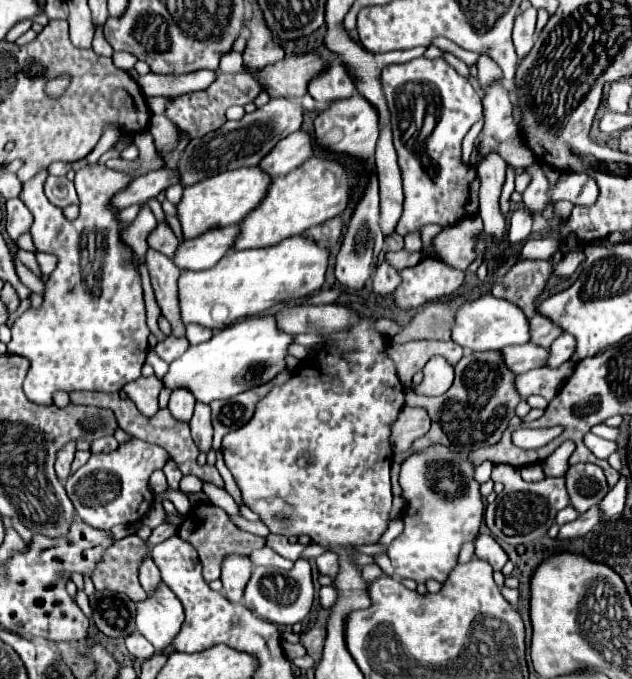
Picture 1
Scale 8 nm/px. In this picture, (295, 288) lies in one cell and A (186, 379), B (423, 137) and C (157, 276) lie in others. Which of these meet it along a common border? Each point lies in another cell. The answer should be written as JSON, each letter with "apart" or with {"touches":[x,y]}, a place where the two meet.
{"A":{"touches":[241,319]},"B":"apart","C":{"touches":[177,301]}}

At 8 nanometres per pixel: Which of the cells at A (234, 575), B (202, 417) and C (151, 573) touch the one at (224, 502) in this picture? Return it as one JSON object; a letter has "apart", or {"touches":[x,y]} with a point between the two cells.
{"A":"apart","B":"apart","C":"apart"}

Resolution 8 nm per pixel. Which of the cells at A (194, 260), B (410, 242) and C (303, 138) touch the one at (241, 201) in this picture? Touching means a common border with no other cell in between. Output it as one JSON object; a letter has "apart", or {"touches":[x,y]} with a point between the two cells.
{"A":{"touches":[210,230]},"B":"apart","C":{"touches":[262,171]}}

